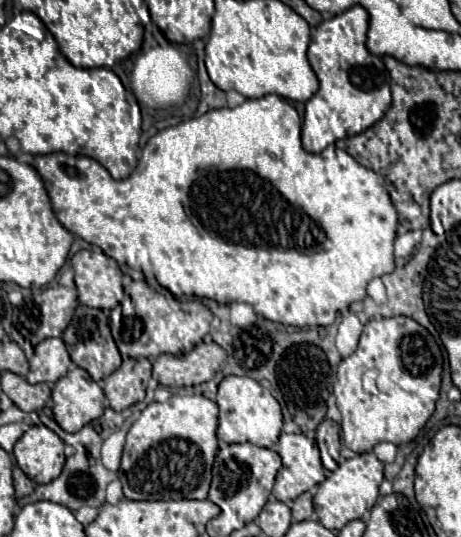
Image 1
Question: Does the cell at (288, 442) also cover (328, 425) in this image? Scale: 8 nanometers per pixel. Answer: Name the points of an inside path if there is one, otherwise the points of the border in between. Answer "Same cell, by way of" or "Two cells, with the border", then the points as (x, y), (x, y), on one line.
Two cells, with the border (313, 435), (318, 445), (318, 449), (320, 451), (321, 461), (327, 472)

